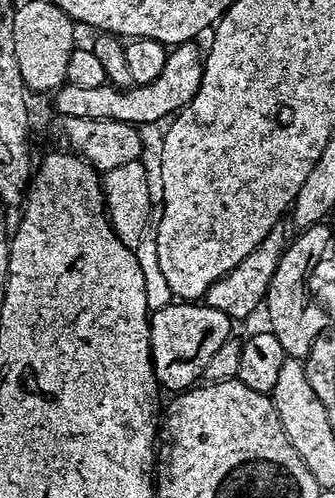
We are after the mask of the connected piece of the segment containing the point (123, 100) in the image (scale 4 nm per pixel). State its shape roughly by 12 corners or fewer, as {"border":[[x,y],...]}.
{"border":[[182,42],[144,86],[54,91],[54,113],[140,128],[191,103],[205,54]]}

